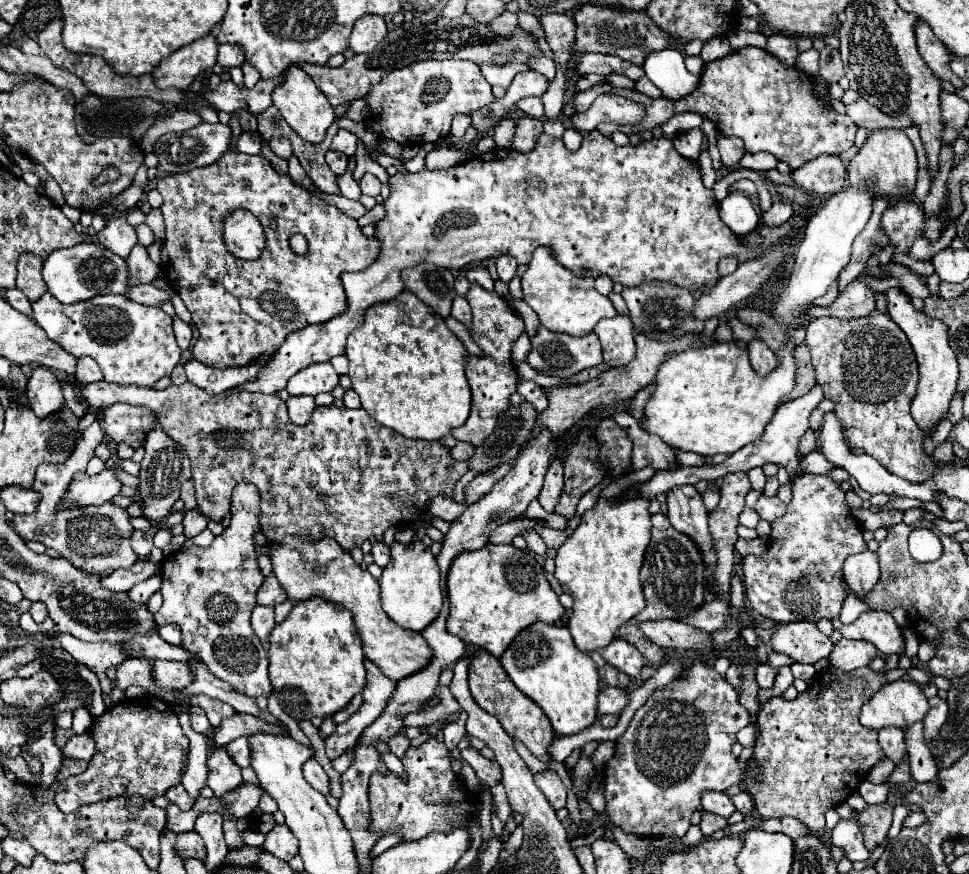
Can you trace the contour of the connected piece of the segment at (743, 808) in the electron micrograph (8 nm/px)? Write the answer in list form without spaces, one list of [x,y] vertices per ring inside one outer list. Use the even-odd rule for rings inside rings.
[[[740,792],[740,794],[732,796],[732,802],[734,802],[736,810],[740,810],[744,816],[748,816],[752,812],[752,808],[754,808],[754,802],[752,802],[748,792]]]

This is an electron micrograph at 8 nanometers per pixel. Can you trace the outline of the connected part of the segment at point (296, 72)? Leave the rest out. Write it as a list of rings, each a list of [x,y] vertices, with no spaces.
[[[292,66],[286,70],[286,80],[282,86],[278,86],[272,94],[274,106],[280,110],[280,114],[284,116],[284,120],[288,122],[288,126],[306,142],[312,144],[320,144],[326,136],[326,130],[330,128],[330,124],[334,122],[336,114],[334,108],[328,104],[328,98],[316,88],[316,84],[312,82],[312,78],[300,70],[298,66]]]

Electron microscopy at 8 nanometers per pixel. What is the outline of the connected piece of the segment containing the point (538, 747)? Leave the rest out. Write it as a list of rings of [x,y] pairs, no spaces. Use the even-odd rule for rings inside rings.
[[[478,650],[472,654],[470,658],[470,672],[468,672],[468,682],[470,682],[470,692],[474,696],[474,700],[478,702],[480,708],[484,708],[486,712],[490,712],[492,716],[496,716],[502,724],[502,728],[506,728],[508,736],[518,738],[536,758],[540,758],[542,762],[548,762],[548,744],[554,740],[554,730],[550,726],[548,716],[544,714],[544,710],[540,706],[534,704],[534,700],[530,700],[526,694],[522,694],[510,680],[510,676],[504,672],[502,664],[498,658],[494,658],[492,654],[488,654],[486,650]]]

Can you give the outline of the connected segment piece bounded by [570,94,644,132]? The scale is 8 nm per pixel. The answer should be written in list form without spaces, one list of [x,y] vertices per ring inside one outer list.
[[[616,94],[600,95],[584,113],[574,113],[570,118],[574,128],[580,132],[594,130],[600,122],[614,122],[614,124],[636,124],[644,118],[644,108],[636,102]]]

